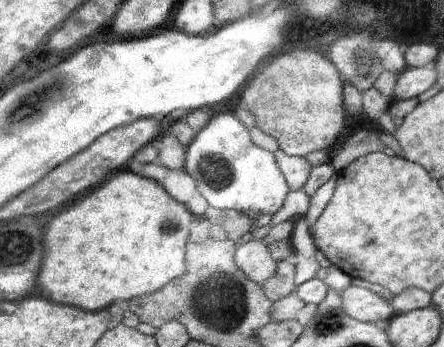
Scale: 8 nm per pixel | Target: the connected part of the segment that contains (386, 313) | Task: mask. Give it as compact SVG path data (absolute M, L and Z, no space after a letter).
M357 283L349 285L342 291L341 300L343 300L343 308L346 309L347 316L361 322L386 325L396 314L391 301L383 300L375 292L367 290Z

